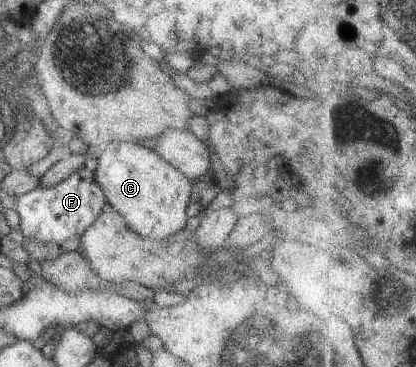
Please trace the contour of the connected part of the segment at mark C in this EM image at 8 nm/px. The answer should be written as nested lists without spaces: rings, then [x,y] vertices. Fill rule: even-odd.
[[[137,142],[107,143],[98,150],[95,157],[98,161],[93,171],[96,183],[100,185],[106,202],[120,214],[124,223],[128,225],[128,229],[132,229],[141,238],[146,237],[152,240],[170,237],[173,233],[183,230],[188,218],[186,207],[190,199],[191,183],[178,169],[166,163],[156,151],[145,148]]]

